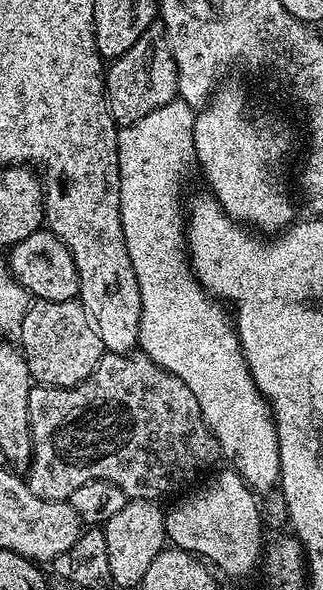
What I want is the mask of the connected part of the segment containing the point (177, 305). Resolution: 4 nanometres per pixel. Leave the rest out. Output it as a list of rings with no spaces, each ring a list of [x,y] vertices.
[[[176,98],[170,100],[165,106],[153,110],[153,114],[145,114],[145,118],[141,118],[135,124],[124,124],[119,128],[117,154],[119,155],[119,181],[121,182],[121,226],[125,234],[125,246],[129,246],[129,262],[133,262],[133,274],[137,274],[137,290],[141,290],[138,347],[149,359],[157,362],[157,366],[169,370],[174,376],[181,378],[181,382],[185,382],[185,386],[189,386],[189,390],[193,390],[193,398],[197,398],[197,406],[201,406],[201,414],[205,418],[209,430],[214,434],[215,441],[219,444],[220,453],[231,459],[230,467],[239,473],[240,478],[246,482],[248,487],[259,494],[271,491],[274,493],[279,483],[279,439],[275,433],[275,421],[271,419],[271,409],[249,374],[243,351],[239,345],[239,335],[235,332],[228,309],[220,301],[212,298],[207,289],[196,280],[189,263],[189,253],[185,247],[185,208],[184,205],[183,208],[179,205],[179,195],[183,192],[183,179],[186,178],[187,171],[190,170],[191,164],[193,168],[196,163],[195,143],[193,142],[196,115],[196,109],[190,108],[184,100]]]

